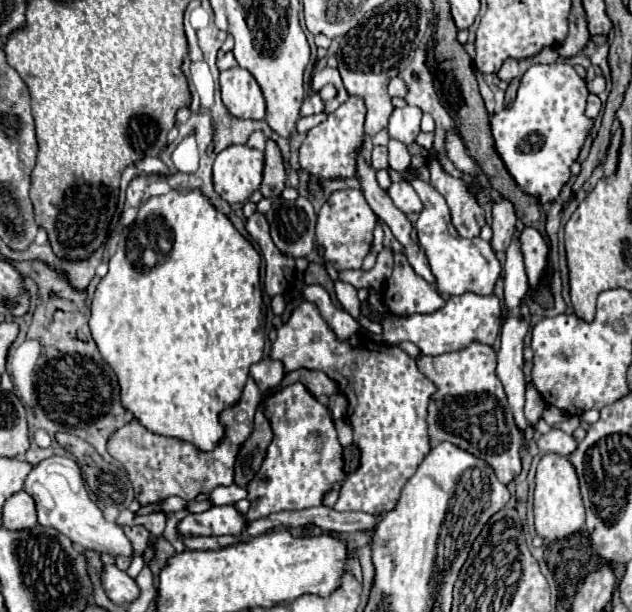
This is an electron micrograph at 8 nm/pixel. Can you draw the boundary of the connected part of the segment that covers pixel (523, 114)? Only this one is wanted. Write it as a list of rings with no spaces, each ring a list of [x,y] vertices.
[[[566,61],[534,65],[522,75],[512,107],[490,117],[496,153],[512,179],[524,183],[522,191],[536,197],[542,205],[556,201],[562,187],[570,181],[570,165],[578,159],[584,139],[592,129],[592,121],[584,115],[586,97],[586,81]]]

